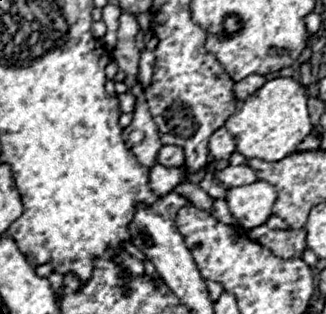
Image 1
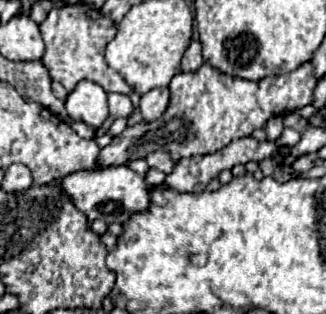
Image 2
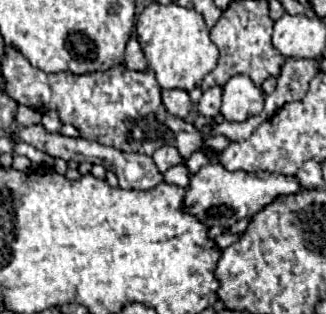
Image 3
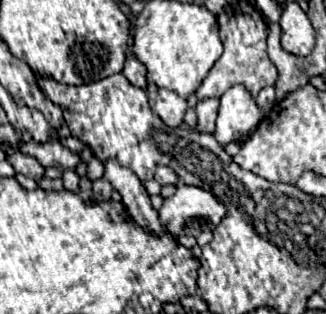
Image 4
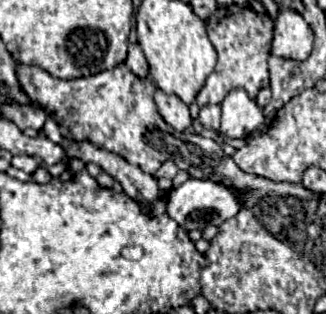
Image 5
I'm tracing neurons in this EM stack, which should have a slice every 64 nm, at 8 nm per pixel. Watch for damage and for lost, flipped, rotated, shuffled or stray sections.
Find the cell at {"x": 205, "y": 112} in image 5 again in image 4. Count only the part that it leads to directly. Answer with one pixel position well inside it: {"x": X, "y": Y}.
{"x": 207, "y": 110}

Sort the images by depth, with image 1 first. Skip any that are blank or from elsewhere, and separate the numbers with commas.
1, 3, 2, 5, 4

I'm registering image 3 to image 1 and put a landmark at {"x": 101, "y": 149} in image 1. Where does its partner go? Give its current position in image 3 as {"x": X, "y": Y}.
{"x": 129, "y": 210}

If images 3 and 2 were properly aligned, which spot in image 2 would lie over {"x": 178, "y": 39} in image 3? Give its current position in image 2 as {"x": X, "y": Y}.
{"x": 149, "y": 34}

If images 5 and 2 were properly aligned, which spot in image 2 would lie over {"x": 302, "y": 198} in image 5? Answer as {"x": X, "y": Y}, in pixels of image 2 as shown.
{"x": 32, "y": 196}

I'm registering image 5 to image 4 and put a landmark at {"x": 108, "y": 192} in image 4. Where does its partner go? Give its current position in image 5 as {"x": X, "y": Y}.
{"x": 113, "y": 187}

